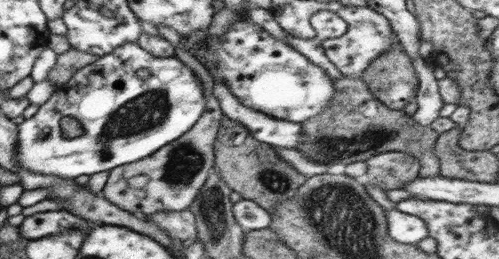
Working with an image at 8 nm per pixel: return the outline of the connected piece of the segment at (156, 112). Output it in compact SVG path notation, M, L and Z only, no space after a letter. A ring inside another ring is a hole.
M123 43L117 47L117 49L113 50L113 52L99 58L98 61L78 69L75 75L69 78L67 83L59 87L57 92L54 92L42 106L39 106L38 111L31 118L24 119L24 121L18 125L16 159L18 159L18 165L23 169L28 169L33 173L40 173L41 175L56 175L56 177L67 178L79 177L79 175L91 176L94 173L99 173L99 171L109 171L114 167L139 161L155 153L155 151L161 149L161 147L174 142L175 139L186 134L187 131L198 122L198 119L203 115L205 110L205 93L203 92L201 80L197 78L183 61L180 61L175 56L169 58L154 57L136 43ZM138 69L149 69L151 76L145 80L141 80L135 73Z

